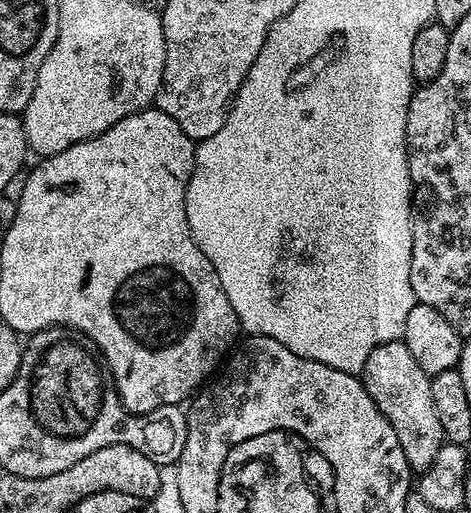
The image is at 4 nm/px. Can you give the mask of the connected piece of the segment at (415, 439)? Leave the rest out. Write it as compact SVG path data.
M400 340L373 348L369 360L365 360L361 377L377 408L381 408L389 424L393 424L393 432L397 432L397 440L401 440L401 452L405 452L412 471L427 470L429 464L433 464L433 456L445 445L441 420L437 420L437 404L433 404L431 375L413 360L413 352Z

